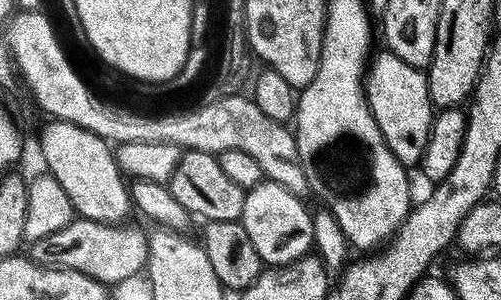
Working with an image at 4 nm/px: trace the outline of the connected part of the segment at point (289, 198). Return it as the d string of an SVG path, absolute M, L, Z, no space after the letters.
M262 181L246 190L239 221L247 229L247 237L251 237L251 245L255 245L262 264L283 267L310 254L314 246L313 216L301 203L304 202L298 196L278 183Z

